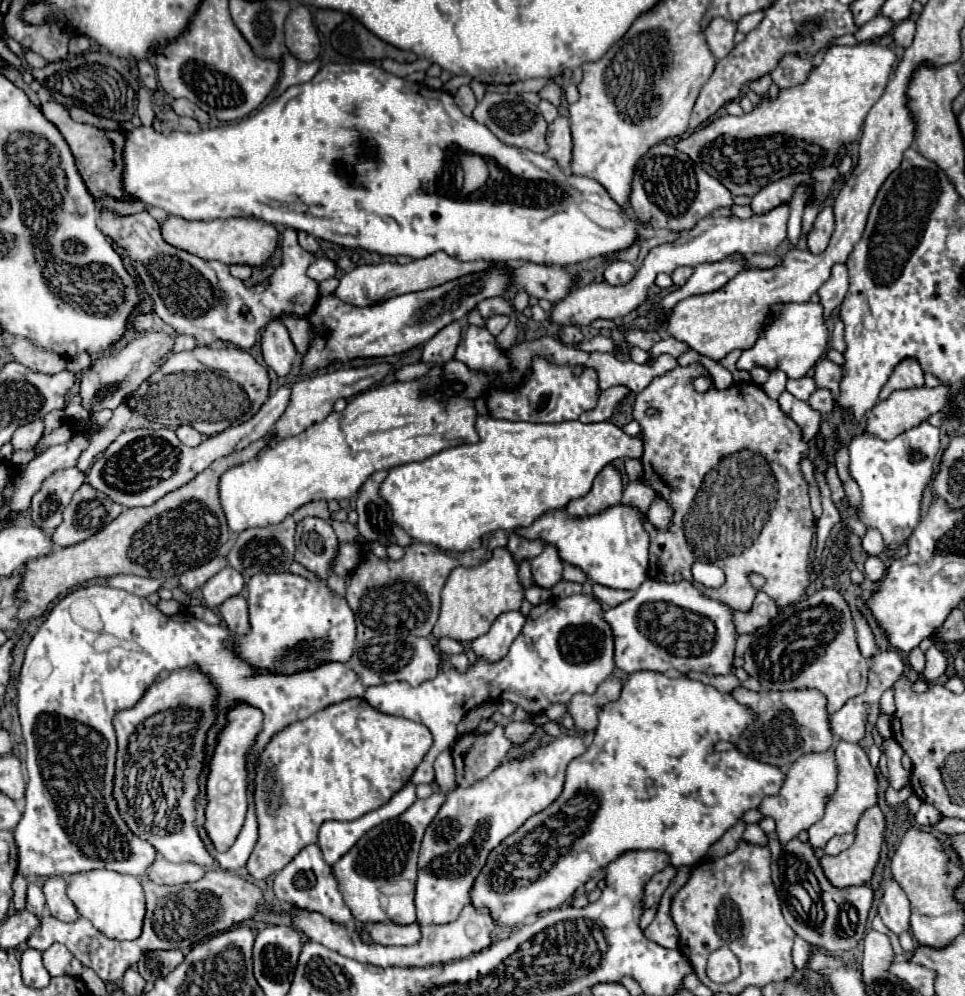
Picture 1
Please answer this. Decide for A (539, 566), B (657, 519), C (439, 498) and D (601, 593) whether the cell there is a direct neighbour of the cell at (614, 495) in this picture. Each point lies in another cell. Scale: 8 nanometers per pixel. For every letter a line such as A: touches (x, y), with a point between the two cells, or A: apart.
A: apart
B: apart
C: touches (590, 487)
D: apart

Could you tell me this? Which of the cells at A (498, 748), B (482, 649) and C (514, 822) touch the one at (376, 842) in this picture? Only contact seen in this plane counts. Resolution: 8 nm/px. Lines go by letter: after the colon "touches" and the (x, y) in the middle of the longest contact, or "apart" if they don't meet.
A: touches (454, 767)
B: apart
C: touches (426, 829)

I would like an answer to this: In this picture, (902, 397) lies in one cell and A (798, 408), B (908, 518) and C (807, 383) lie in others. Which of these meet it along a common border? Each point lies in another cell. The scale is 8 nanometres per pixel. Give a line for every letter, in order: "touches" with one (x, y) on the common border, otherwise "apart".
A: apart
B: touches (895, 436)
C: apart

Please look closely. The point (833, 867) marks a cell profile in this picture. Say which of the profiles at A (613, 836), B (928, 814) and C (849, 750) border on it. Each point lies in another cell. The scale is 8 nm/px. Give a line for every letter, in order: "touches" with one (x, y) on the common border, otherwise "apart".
A: apart
B: apart
C: touches (863, 813)

